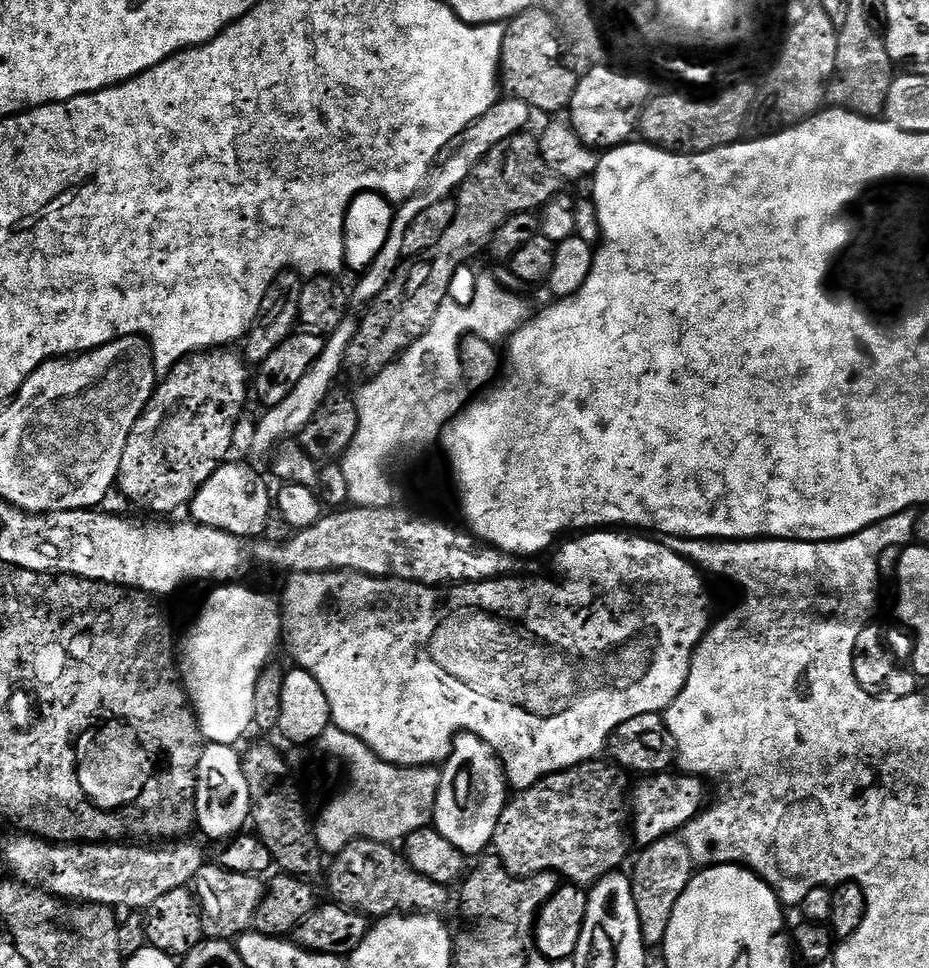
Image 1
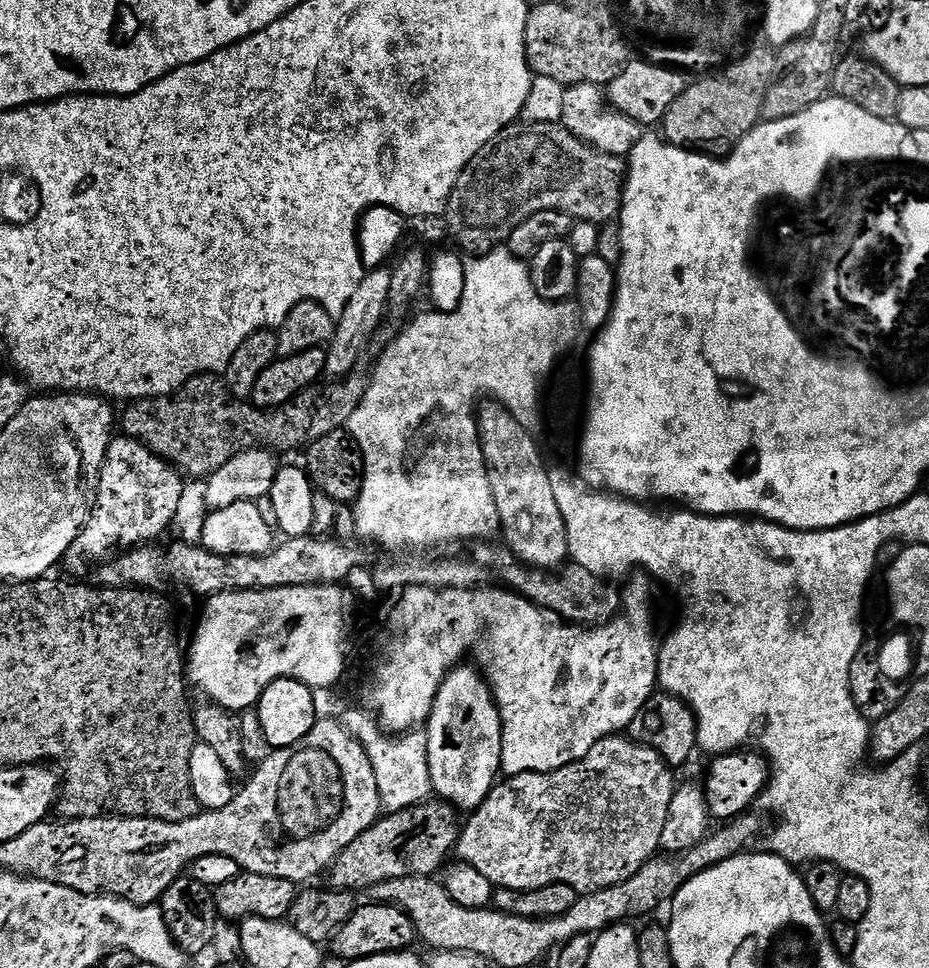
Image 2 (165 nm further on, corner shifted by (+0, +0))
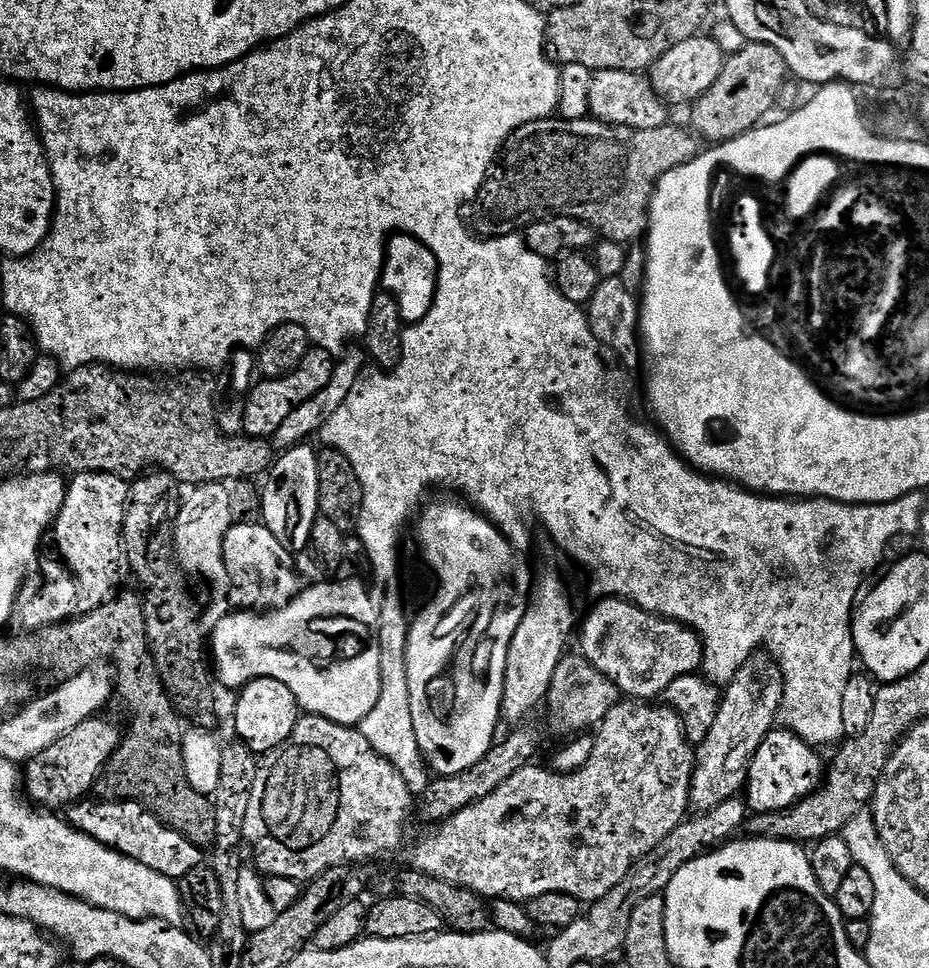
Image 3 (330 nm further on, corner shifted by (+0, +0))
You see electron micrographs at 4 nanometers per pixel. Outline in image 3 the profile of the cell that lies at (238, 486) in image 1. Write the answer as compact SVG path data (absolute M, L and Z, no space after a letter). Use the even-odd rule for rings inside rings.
M233 523L224 538L224 565L230 585L230 600L244 610L271 610L286 606L302 591L293 553L263 523Z

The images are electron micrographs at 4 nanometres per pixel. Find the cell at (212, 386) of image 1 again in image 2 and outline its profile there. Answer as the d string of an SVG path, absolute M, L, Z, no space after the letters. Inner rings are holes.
M123 434L117 435L108 444L108 452L95 485L94 507L80 529L75 551L99 561L109 555L107 552L111 548L123 549L133 542L148 542L151 536L162 535L164 527L175 518L180 508L180 495L184 492L180 480L182 476L177 469L160 457L153 456L140 441Z

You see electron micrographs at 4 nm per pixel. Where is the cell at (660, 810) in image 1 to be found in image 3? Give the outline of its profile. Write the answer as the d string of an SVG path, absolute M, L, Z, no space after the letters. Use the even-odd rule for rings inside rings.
M773 730L759 746L748 766L746 783L746 803L753 813L784 812L799 800L805 800L808 795L820 787L826 776L825 761L820 761L820 756L813 745L807 744L801 737L791 730Z

